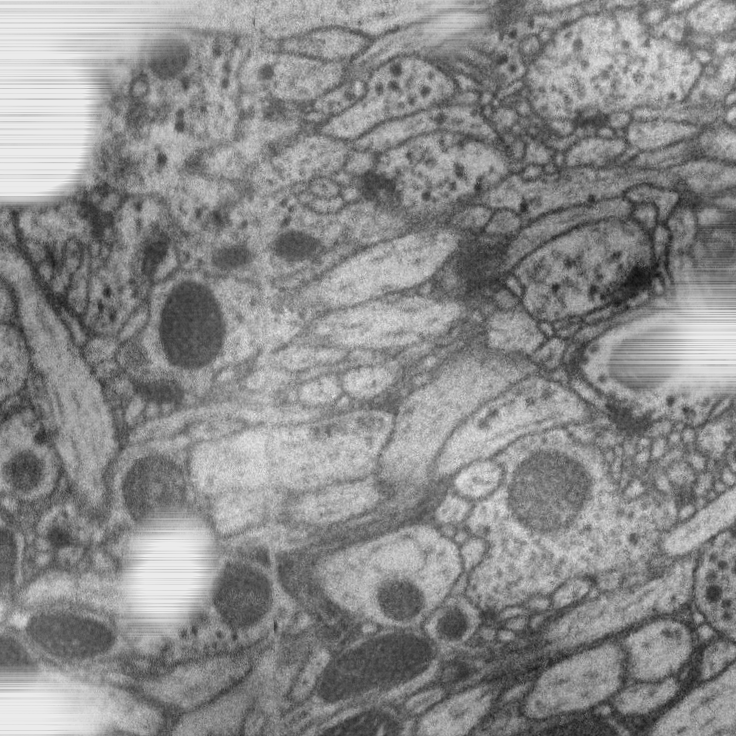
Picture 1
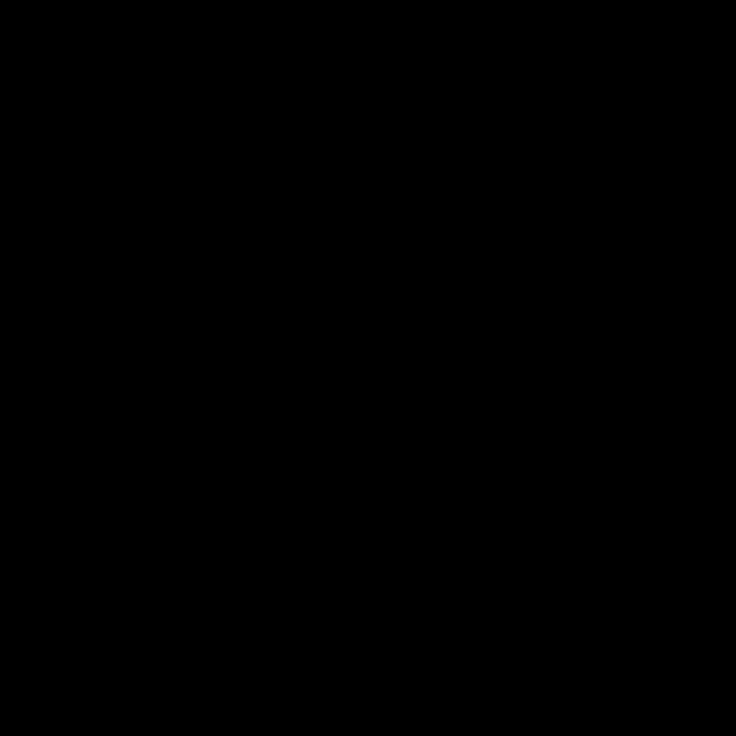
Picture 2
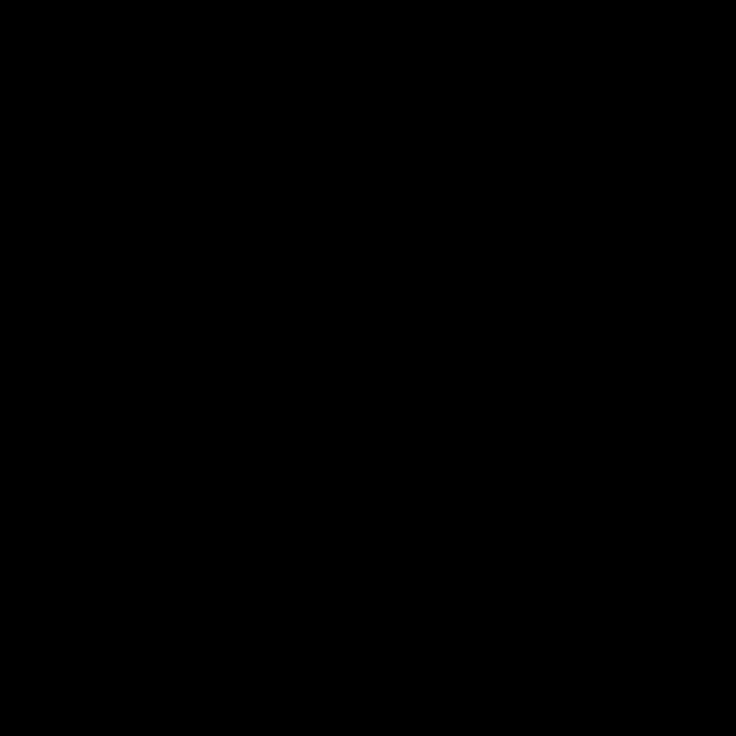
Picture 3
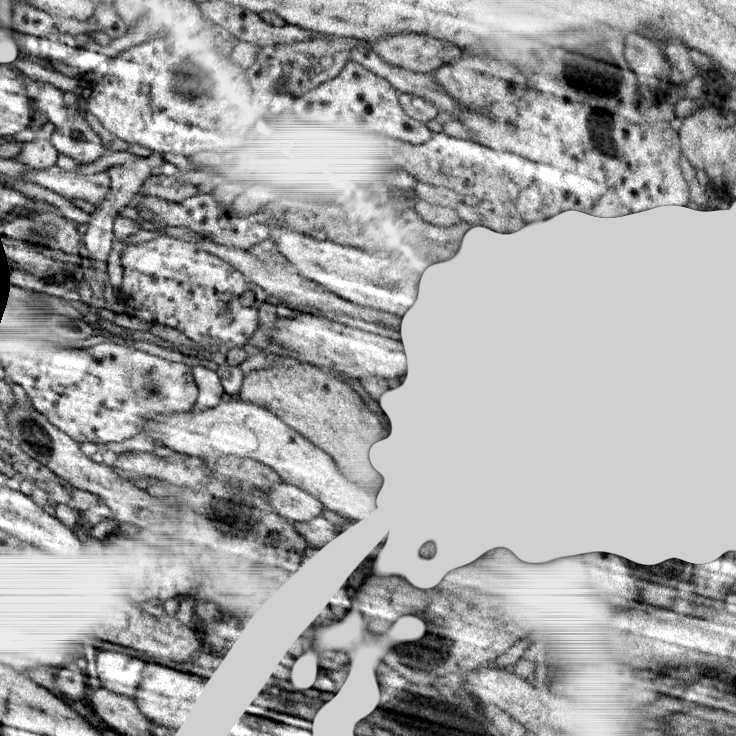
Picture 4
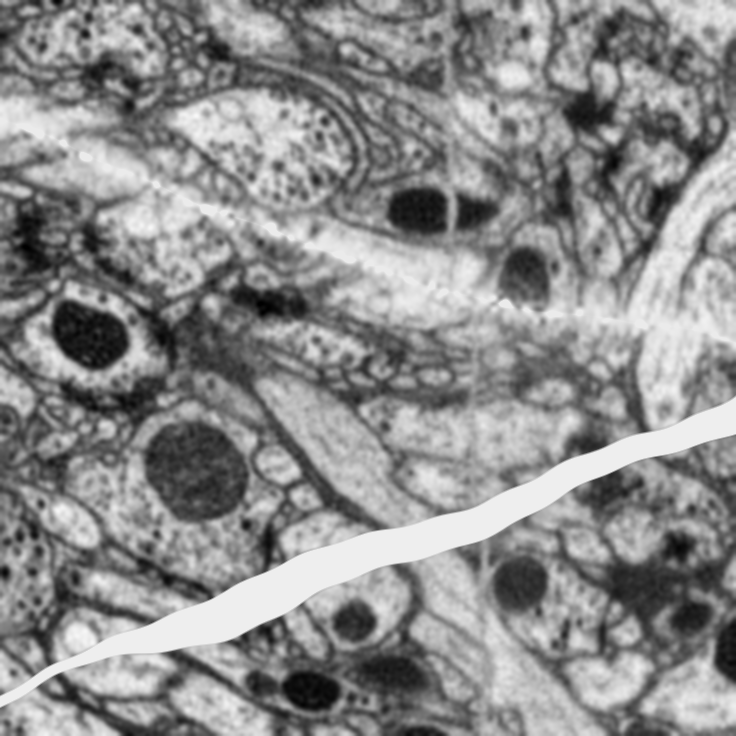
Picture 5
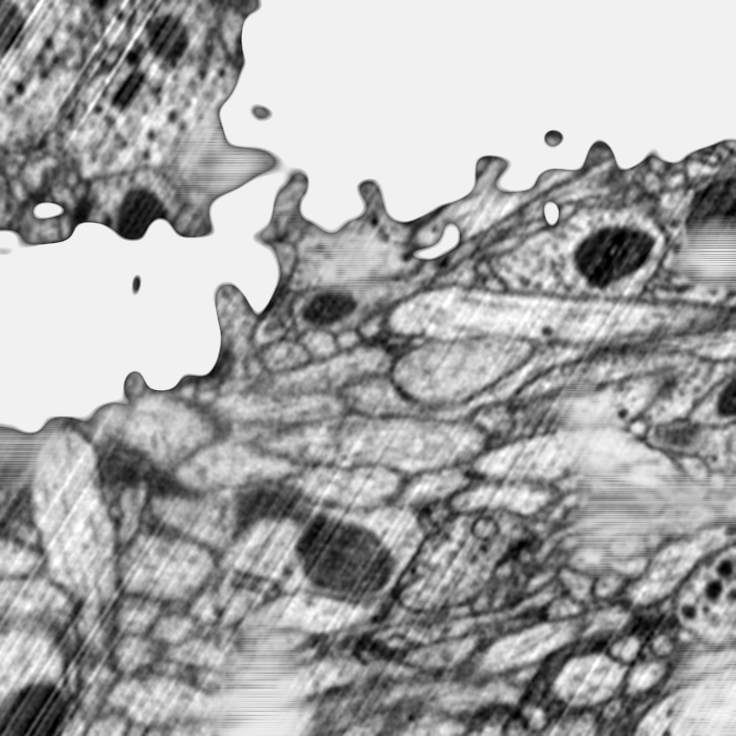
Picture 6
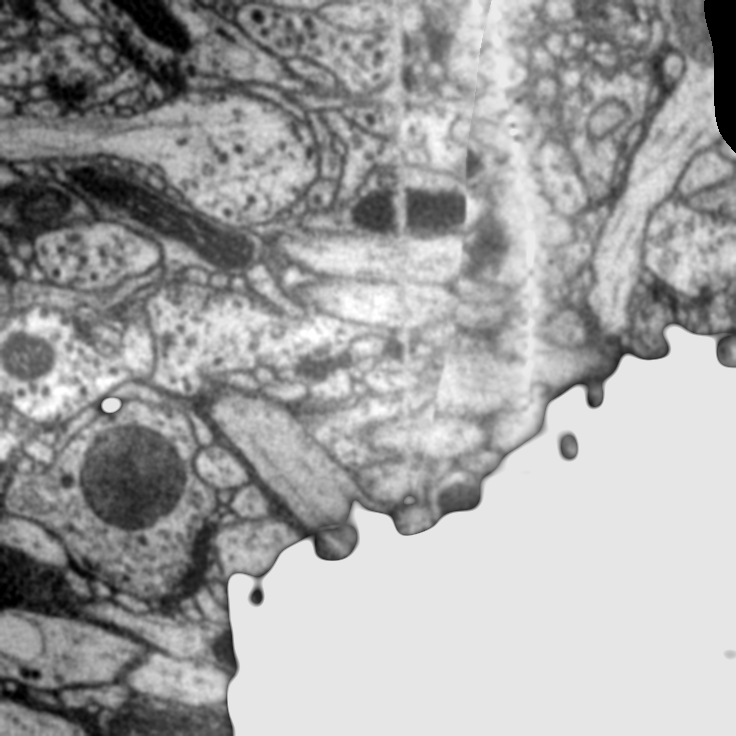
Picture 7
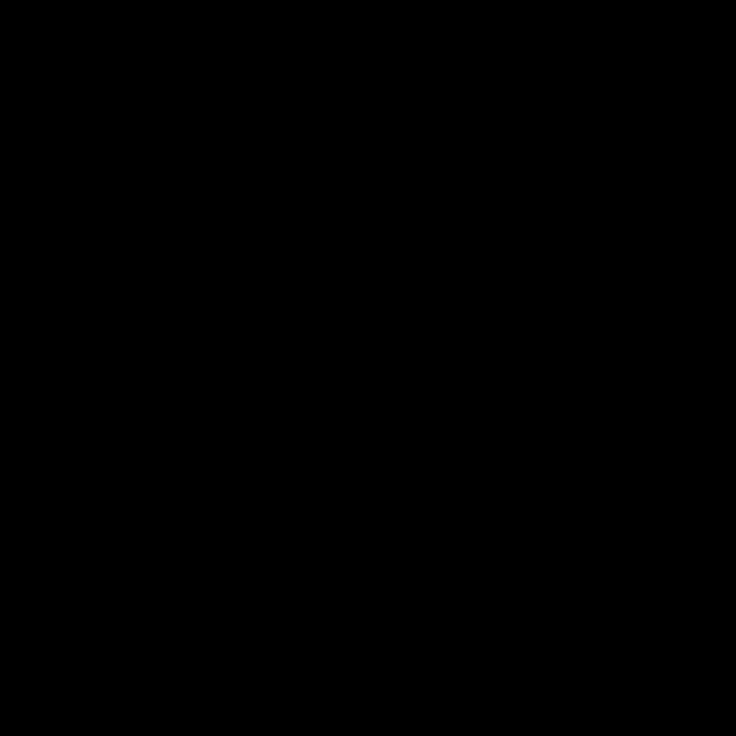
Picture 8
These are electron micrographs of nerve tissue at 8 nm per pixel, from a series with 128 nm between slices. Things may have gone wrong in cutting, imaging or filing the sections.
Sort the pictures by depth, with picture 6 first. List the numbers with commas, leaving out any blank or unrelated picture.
6, 4, 1, 5, 7

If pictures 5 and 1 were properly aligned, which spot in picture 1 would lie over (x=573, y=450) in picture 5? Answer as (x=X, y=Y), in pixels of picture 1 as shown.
(x=171, y=479)

